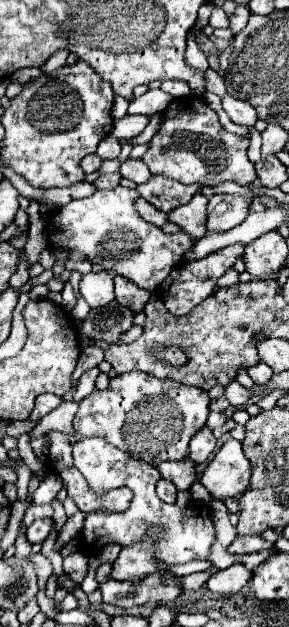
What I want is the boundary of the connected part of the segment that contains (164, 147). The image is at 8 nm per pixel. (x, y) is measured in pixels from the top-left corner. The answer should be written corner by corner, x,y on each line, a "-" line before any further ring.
183,96
175,98
173,104
165,110
165,120
149,142
149,150
143,160
149,164
151,174
163,174
183,184
207,184
215,186
225,180
239,184
251,184
255,176
253,162
247,158
249,138
229,134
217,120
217,114
207,106
203,98

